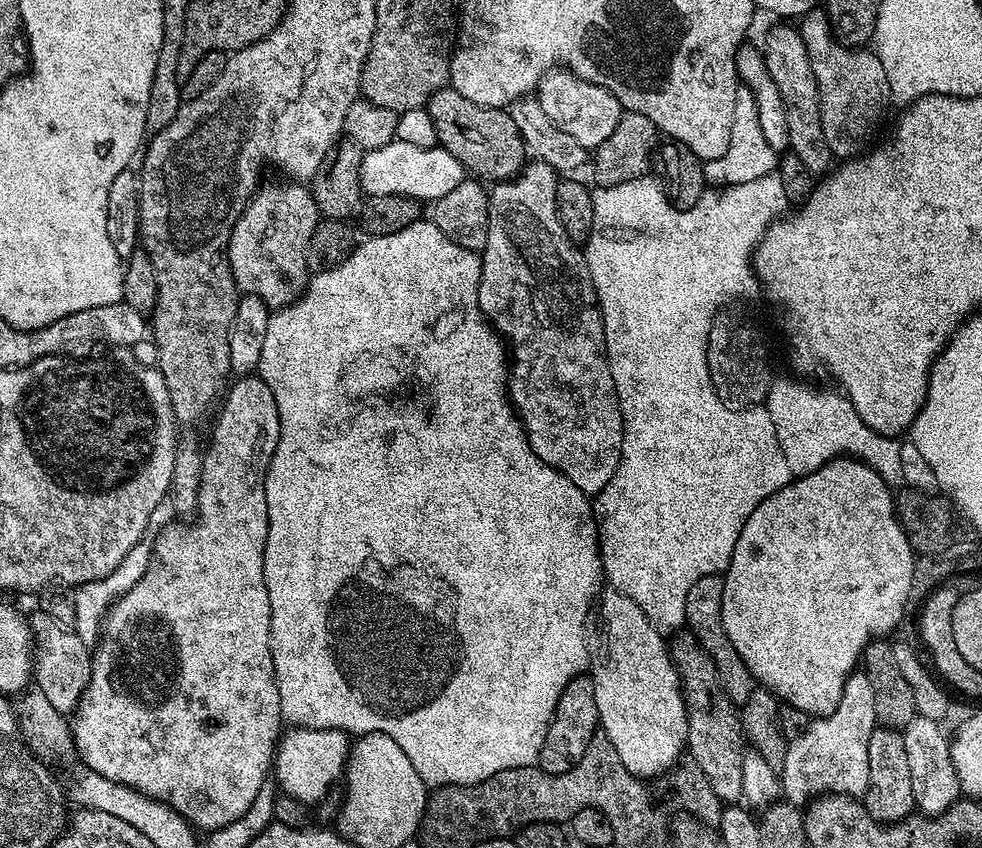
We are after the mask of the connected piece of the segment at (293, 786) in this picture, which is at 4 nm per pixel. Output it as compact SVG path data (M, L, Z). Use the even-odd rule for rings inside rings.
M297 728L291 729L292 733L288 737L285 735L279 741L274 753L274 780L280 783L280 790L287 796L298 798L304 804L315 805L315 800L320 800L328 792L328 787L336 779L343 777L348 763L348 753L350 751L349 733L339 732L333 728Z

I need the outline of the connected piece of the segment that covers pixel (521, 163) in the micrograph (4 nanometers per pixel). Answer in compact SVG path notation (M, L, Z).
M450 86L434 93L426 109L433 119L439 147L454 154L473 177L484 182L507 182L520 175L526 164L526 145L518 126L514 126L511 111L478 106L478 102L462 98L462 94Z

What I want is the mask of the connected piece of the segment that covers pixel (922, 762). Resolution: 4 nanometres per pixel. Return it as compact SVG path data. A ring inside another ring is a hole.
M925 716L914 717L902 729L906 742L906 758L910 762L910 786L914 790L916 808L926 816L940 816L946 809L961 799L958 776L954 770L949 737L937 721Z

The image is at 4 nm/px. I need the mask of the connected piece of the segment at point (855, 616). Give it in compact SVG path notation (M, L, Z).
M834 459L810 474L795 477L784 488L770 494L756 507L754 514L746 518L746 526L742 526L742 534L738 534L738 542L734 546L728 570L723 573L722 626L726 630L726 638L730 638L734 650L738 650L742 662L746 662L753 681L759 687L767 688L777 700L790 706L798 706L798 710L802 710L810 718L834 714L848 677L857 671L861 663L864 647L887 637L884 636L887 632L892 632L899 626L900 619L904 616L904 607L908 604L908 595L912 592L912 580L917 579L917 559L917 553L913 552L904 527L896 516L893 489L889 488L886 482L882 482L882 478L878 478L878 474L861 460Z

